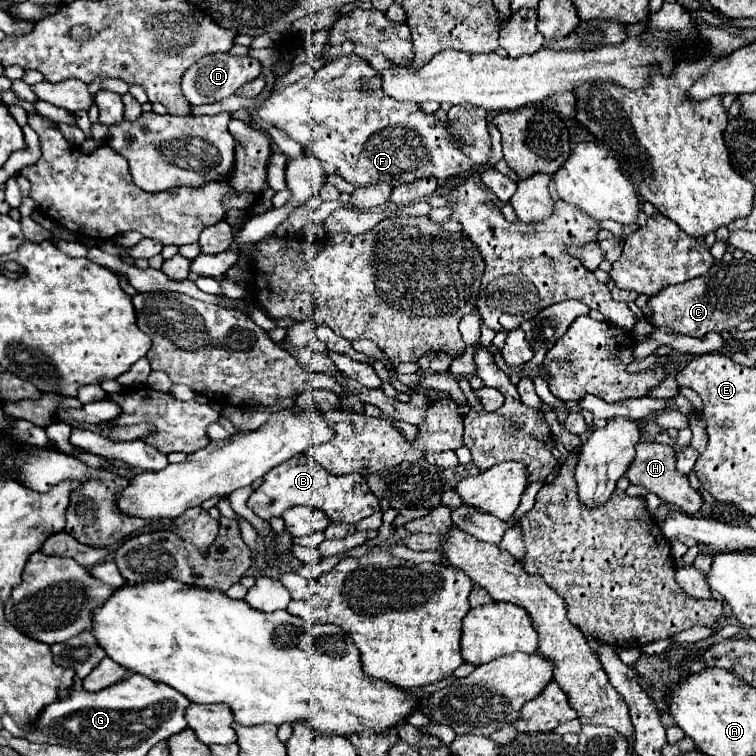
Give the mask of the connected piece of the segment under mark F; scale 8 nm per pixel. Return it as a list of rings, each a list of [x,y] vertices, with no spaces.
[[[354,53],[342,55],[326,63],[314,75],[304,77],[282,91],[266,95],[258,109],[258,117],[300,141],[316,159],[332,163],[338,169],[338,175],[354,187],[366,187],[372,183],[388,183],[398,187],[428,175],[436,179],[448,179],[472,169],[474,163],[462,155],[456,143],[448,137],[446,123],[438,121],[434,115],[426,115],[416,103],[404,103],[386,97],[382,93],[381,82],[380,72],[372,69],[364,59],[356,57]]]

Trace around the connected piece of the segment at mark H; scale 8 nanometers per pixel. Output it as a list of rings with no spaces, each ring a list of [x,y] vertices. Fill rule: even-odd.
[[[652,441],[638,443],[636,445],[636,457],[626,471],[626,477],[632,485],[644,487],[646,491],[658,495],[662,503],[672,505],[672,507],[688,513],[688,515],[694,515],[702,507],[702,495],[690,487],[686,475],[680,475],[676,471],[676,453],[670,445],[660,445],[660,443],[652,443]]]

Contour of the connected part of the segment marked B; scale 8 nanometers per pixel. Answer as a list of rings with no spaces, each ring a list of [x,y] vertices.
[[[292,457],[280,463],[276,469],[268,471],[268,475],[264,475],[264,483],[250,495],[246,505],[266,521],[270,521],[272,517],[280,517],[286,509],[296,505],[318,507],[334,523],[356,523],[380,511],[376,495],[370,491],[366,479],[360,473],[348,473],[338,477],[320,467],[312,457]]]

